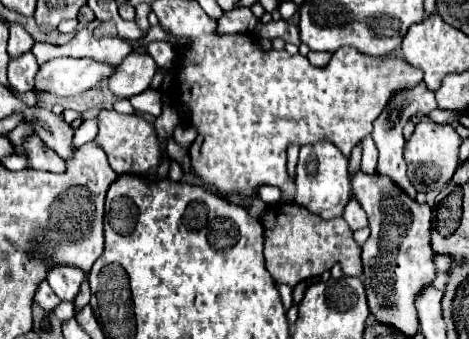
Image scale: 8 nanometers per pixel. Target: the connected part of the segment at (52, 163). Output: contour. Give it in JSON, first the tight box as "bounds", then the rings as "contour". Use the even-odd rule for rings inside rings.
{"bounds":[26,136,66,172],"contour":[[[30,136],[30,144],[26,144],[26,148],[30,148],[30,168],[46,172],[66,172],[66,162],[54,150],[46,148],[46,144],[38,136]]]}

